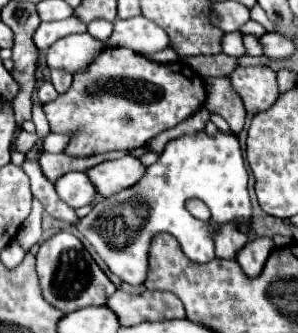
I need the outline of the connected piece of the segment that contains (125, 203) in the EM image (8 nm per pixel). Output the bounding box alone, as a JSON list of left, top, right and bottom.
[77,131,251,285]

